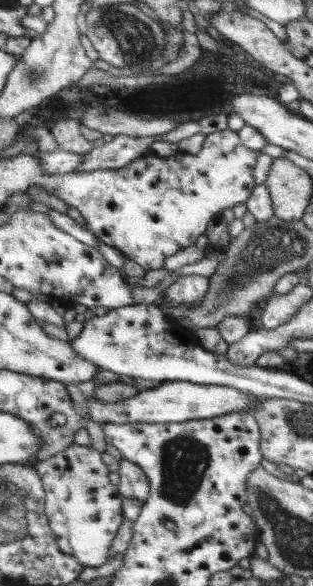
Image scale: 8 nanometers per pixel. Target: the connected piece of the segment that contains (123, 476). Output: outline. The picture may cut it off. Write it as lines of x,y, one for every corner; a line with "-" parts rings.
122,458
119,461
118,473
120,475
119,490
123,495
145,502
145,499
150,496
150,481
142,467

